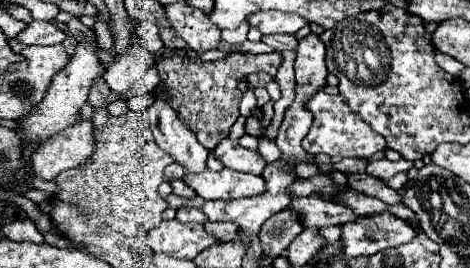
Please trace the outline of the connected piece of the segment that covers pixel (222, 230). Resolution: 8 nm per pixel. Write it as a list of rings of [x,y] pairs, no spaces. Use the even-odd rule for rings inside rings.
[[[207,222],[205,228],[207,228],[207,232],[211,232],[213,236],[219,236],[219,240],[223,240],[223,242],[233,240],[233,238],[239,236],[237,224],[231,224],[231,222]]]

